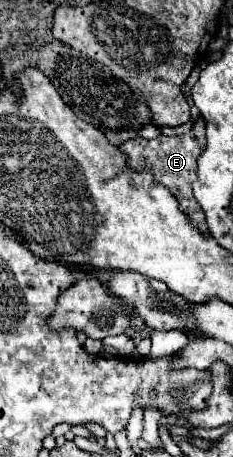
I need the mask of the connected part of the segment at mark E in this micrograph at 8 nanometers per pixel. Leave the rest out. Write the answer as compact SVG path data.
M199 117L199 119L195 119L195 125L191 127L191 131L185 135L175 135L175 137L159 135L159 137L149 139L149 141L135 137L135 139L125 141L121 145L121 151L129 157L129 165L133 169L147 169L155 175L155 179L159 183L167 185L167 189L179 201L181 209L191 217L191 221L195 221L195 227L199 227L203 233L209 233L207 223L205 223L205 215L203 215L203 211L201 211L201 207L199 207L199 203L191 191L191 185L197 179L197 157L201 155L203 147L205 147L205 123Z

